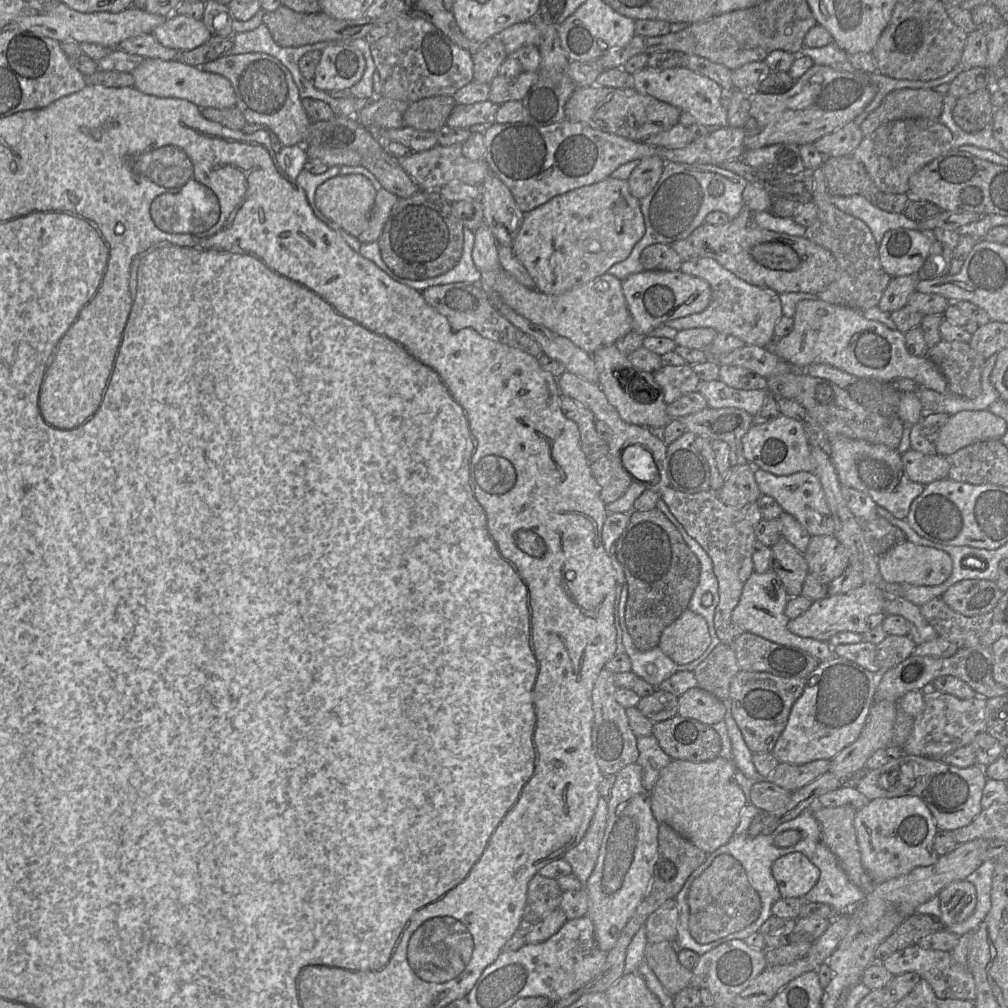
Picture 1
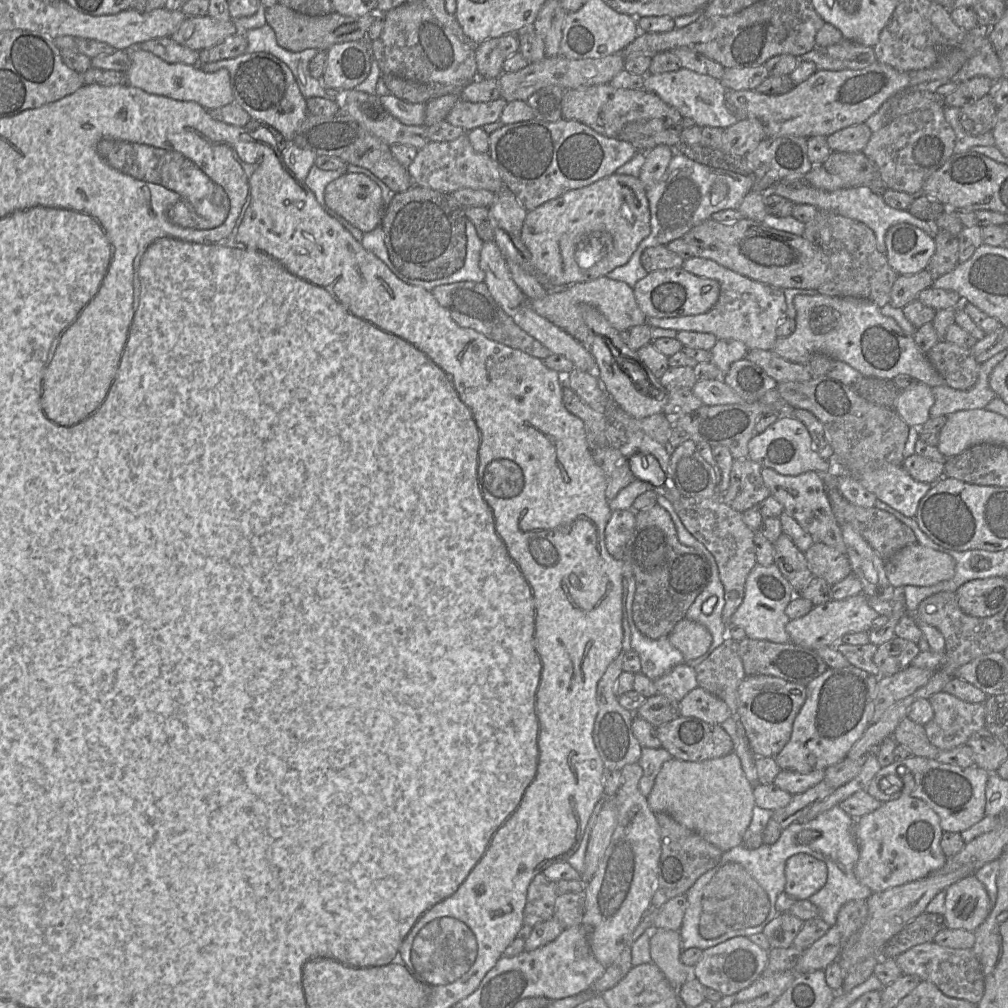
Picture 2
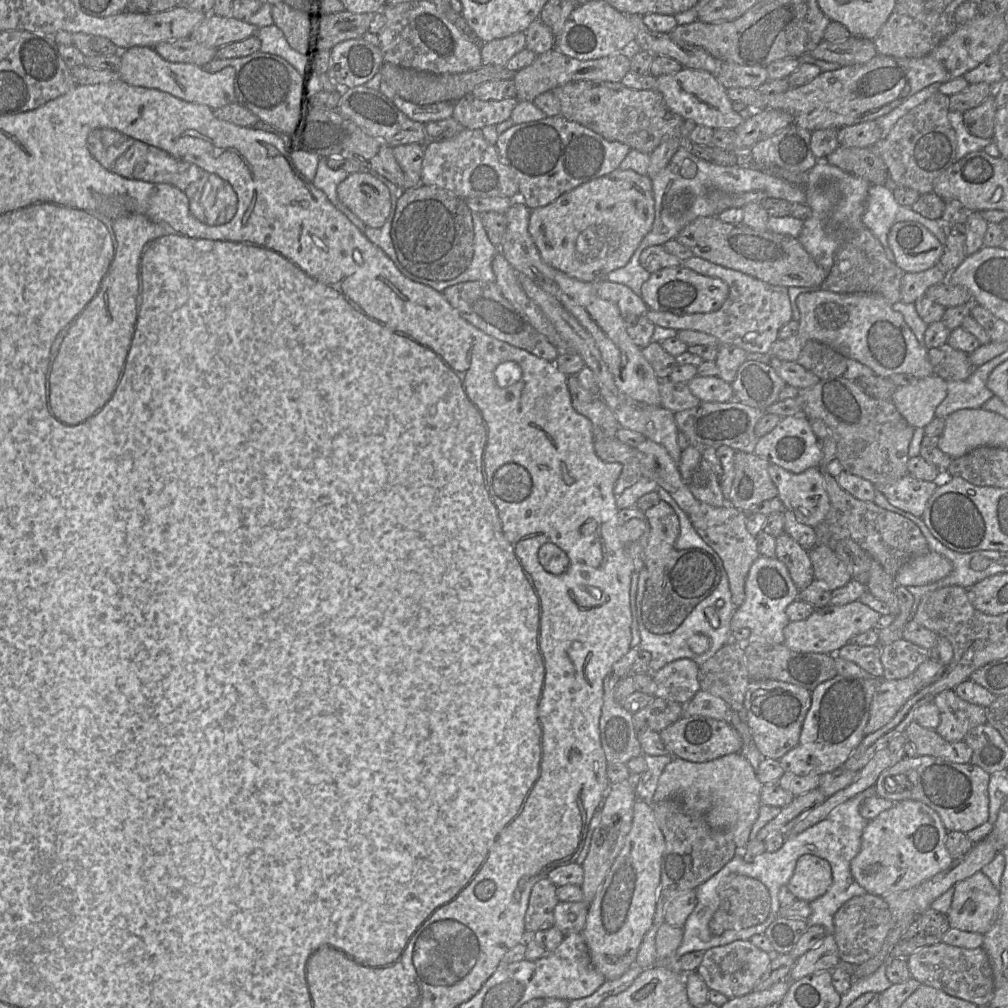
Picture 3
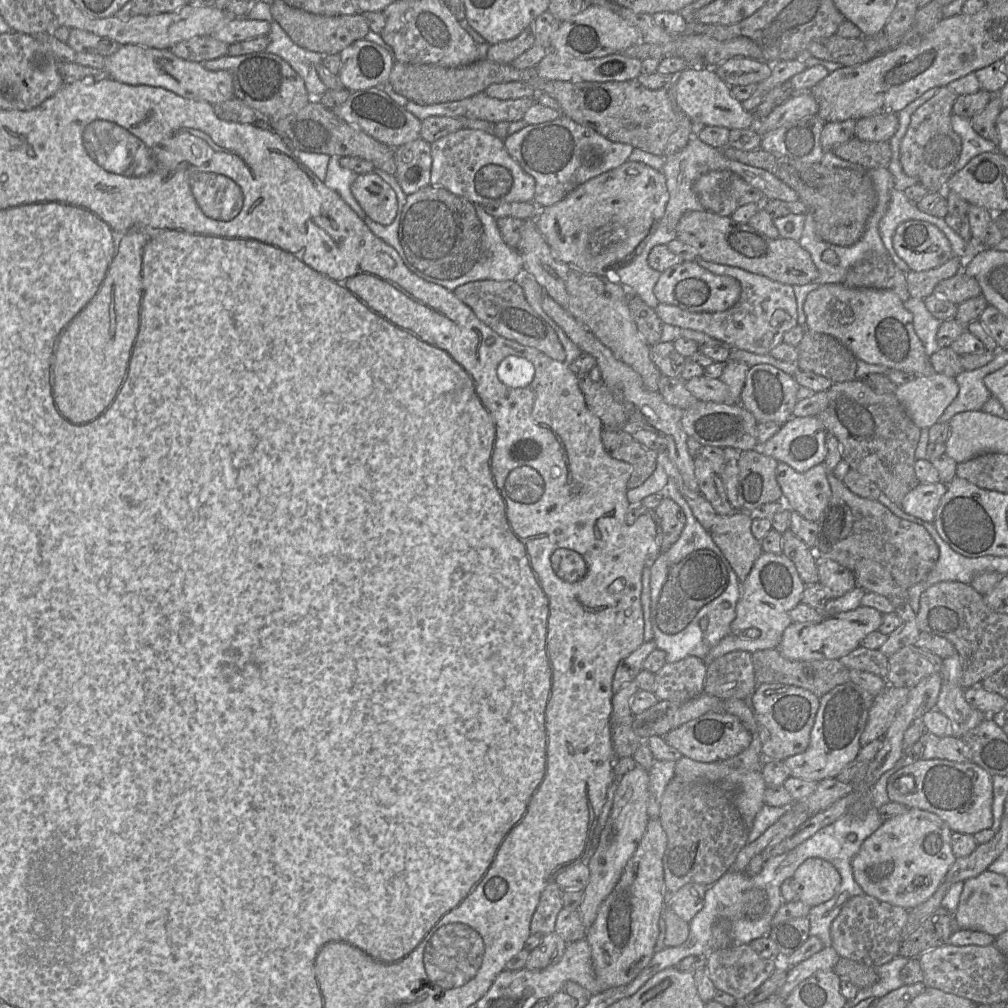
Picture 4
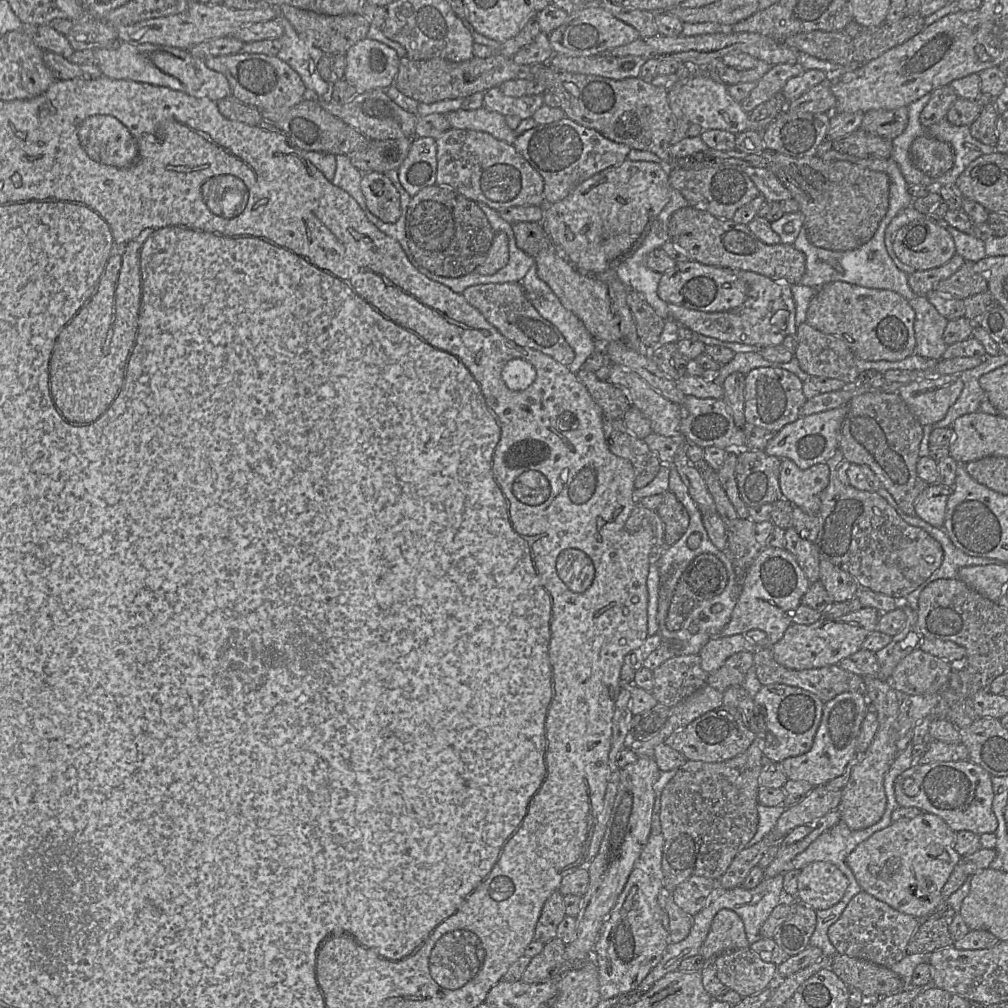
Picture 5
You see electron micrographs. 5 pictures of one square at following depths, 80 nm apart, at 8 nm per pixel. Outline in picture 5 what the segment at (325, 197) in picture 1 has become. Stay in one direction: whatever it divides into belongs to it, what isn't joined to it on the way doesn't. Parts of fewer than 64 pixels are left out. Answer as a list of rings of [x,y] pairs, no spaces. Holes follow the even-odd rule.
[[[363,173],[360,188],[368,210],[374,216],[390,224],[398,220],[401,215],[400,195],[384,173]]]

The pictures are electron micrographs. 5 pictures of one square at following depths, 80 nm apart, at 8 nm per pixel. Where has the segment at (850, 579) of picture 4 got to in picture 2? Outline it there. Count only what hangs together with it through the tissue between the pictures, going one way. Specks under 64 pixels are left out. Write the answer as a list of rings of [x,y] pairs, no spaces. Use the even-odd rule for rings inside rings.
[[[814,542],[805,552],[813,576],[834,585],[852,573],[847,555],[821,542]]]

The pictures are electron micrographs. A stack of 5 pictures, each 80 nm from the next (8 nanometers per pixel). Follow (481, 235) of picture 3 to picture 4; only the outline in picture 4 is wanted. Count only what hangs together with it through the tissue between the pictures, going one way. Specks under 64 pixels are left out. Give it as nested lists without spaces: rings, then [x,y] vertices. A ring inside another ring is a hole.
[[[474,204],[484,228],[481,256],[472,269],[457,279],[424,277],[427,282],[453,292],[457,287],[478,280],[518,280],[524,273],[520,252],[508,246],[501,237],[496,219],[482,205]]]

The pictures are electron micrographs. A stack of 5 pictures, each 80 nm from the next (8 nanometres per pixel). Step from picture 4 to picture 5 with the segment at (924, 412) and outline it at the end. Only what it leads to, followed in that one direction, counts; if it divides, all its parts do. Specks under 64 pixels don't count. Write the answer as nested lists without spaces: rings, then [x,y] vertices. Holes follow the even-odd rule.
[[[950,374],[914,380],[903,384],[897,393],[924,426],[942,420],[962,389],[959,374]]]

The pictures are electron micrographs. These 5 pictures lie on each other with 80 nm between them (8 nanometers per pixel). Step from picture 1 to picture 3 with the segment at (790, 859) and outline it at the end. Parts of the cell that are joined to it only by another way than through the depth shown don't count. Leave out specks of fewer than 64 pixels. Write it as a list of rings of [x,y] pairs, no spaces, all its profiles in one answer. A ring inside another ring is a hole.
[[[814,855],[801,856],[787,886],[797,900],[812,902],[827,892],[832,883],[829,862]]]

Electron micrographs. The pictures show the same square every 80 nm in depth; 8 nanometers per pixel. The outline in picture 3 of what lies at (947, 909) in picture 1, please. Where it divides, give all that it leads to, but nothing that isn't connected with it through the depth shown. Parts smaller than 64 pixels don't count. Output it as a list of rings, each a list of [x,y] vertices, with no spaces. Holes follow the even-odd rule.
[[[981,871],[954,886],[950,910],[947,914],[950,927],[962,931],[985,934],[993,926],[999,909],[1000,892]]]

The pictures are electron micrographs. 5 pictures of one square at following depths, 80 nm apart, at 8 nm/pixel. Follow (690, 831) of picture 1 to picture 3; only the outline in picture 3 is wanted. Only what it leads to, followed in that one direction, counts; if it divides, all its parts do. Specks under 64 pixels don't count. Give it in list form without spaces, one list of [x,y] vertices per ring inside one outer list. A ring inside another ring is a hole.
[[[741,753],[729,754],[711,761],[695,763],[678,757],[664,768],[652,804],[683,794],[698,794],[709,797],[712,803],[706,814],[709,826],[729,832],[738,849],[745,849],[750,841],[751,829],[759,816],[761,789],[757,773]]]

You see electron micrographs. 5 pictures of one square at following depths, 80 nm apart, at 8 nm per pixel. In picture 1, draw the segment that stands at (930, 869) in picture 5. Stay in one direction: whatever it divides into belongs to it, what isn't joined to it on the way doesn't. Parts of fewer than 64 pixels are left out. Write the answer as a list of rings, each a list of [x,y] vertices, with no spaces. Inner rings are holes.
[[[917,796],[870,800],[869,804],[857,810],[854,826],[862,865],[875,885],[905,875],[917,867],[933,865],[940,857],[933,846],[938,831],[935,819],[925,802]]]

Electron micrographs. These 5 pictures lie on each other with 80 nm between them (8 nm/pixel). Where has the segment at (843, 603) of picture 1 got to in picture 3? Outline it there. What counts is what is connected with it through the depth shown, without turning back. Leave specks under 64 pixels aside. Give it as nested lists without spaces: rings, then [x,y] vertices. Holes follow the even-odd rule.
[[[859,600],[841,605],[827,605],[815,609],[806,619],[790,621],[784,628],[784,645],[790,650],[797,652],[814,652],[829,655],[837,654],[838,650],[848,644],[850,639],[874,629],[874,625],[881,615]]]

